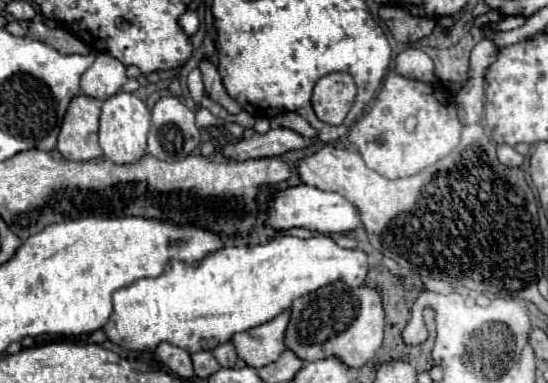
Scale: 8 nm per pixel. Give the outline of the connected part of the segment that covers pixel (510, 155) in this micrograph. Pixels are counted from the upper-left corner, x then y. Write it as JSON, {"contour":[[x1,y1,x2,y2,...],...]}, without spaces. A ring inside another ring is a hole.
{"contour":[[500,145,498,147,498,159,506,167,520,167,524,163,524,155,520,155,514,147,510,145]]}

